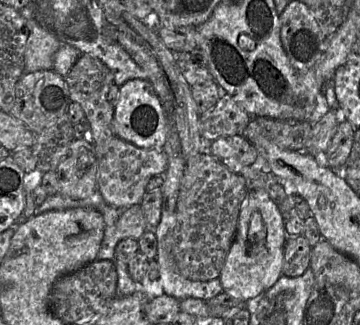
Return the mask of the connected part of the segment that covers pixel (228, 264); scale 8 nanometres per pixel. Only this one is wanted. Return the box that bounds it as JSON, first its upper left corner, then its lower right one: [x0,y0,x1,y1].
[219,189,288,303]

